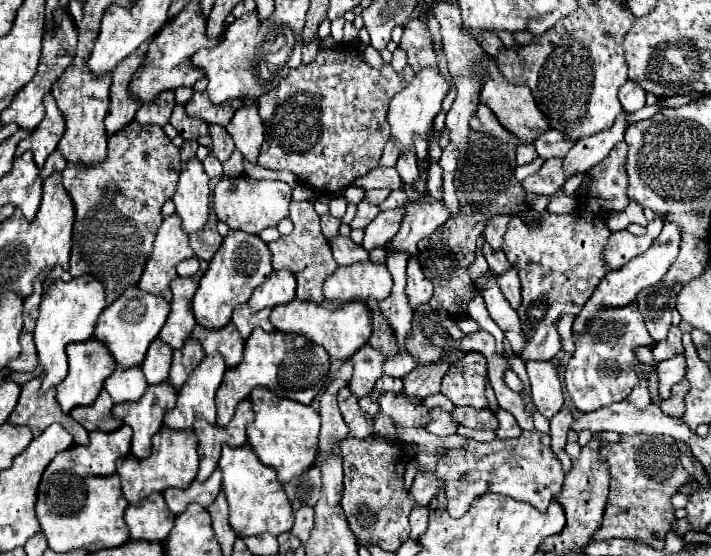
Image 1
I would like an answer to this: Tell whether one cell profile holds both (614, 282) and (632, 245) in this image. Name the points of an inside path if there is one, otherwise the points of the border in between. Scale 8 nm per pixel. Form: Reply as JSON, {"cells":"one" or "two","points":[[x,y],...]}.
{"cells":"two","points":[[609,271],[623,268],[623,265],[626,265],[631,259],[646,253],[647,249],[651,248],[653,241],[661,234],[663,222]]}

